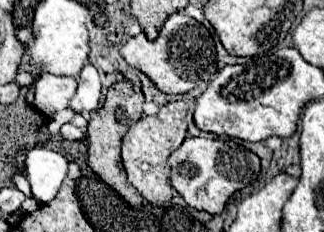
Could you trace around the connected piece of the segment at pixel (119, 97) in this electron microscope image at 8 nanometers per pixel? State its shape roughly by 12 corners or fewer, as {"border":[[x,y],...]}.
{"border":[[131,81],[107,89],[89,121],[89,167],[131,207],[143,197],[127,181],[121,139],[141,117]]}

